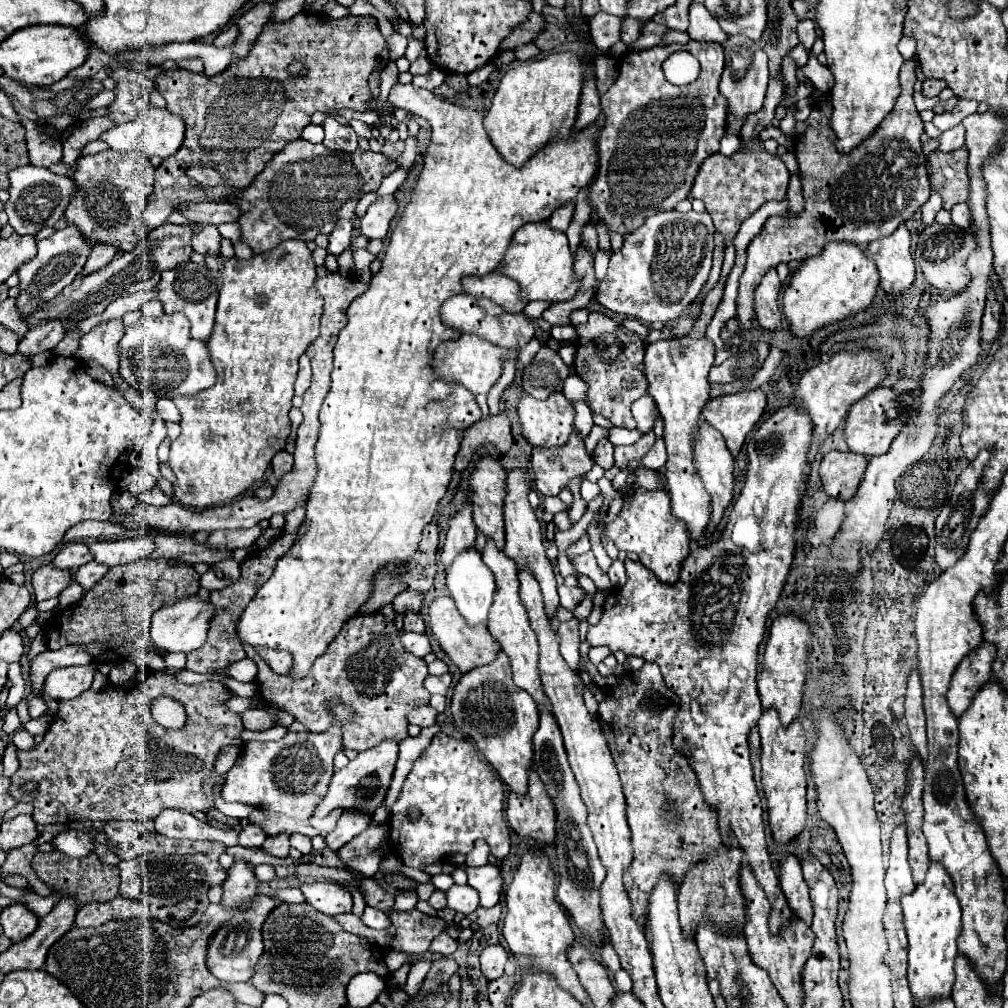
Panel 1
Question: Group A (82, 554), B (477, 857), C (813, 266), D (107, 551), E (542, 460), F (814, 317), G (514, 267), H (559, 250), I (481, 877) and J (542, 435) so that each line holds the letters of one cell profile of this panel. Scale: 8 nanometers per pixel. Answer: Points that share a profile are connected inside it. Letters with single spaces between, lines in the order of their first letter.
A
B
C F
D
E
G H
I
J

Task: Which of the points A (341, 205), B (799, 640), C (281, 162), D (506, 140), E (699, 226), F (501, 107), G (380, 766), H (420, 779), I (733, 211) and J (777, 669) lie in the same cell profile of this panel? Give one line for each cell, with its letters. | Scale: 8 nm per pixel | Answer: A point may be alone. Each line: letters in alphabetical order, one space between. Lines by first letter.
A C
B J
D F
E
G
H
I

